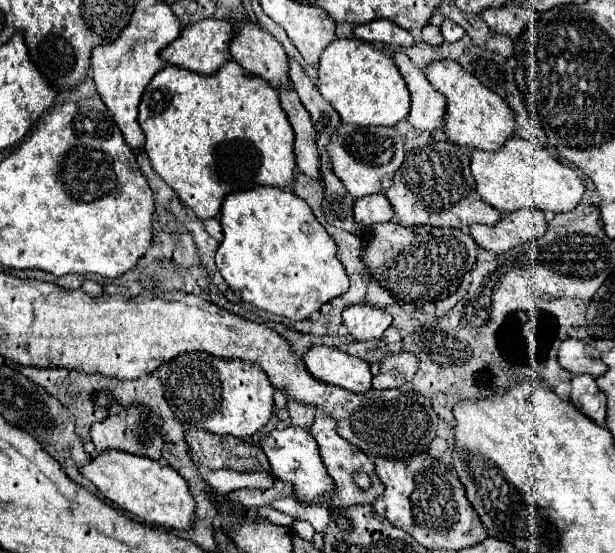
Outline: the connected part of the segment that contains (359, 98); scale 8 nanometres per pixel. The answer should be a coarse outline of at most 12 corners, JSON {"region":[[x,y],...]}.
{"region":[[334,39],[316,87],[342,123],[396,125],[410,93],[390,55]]}

